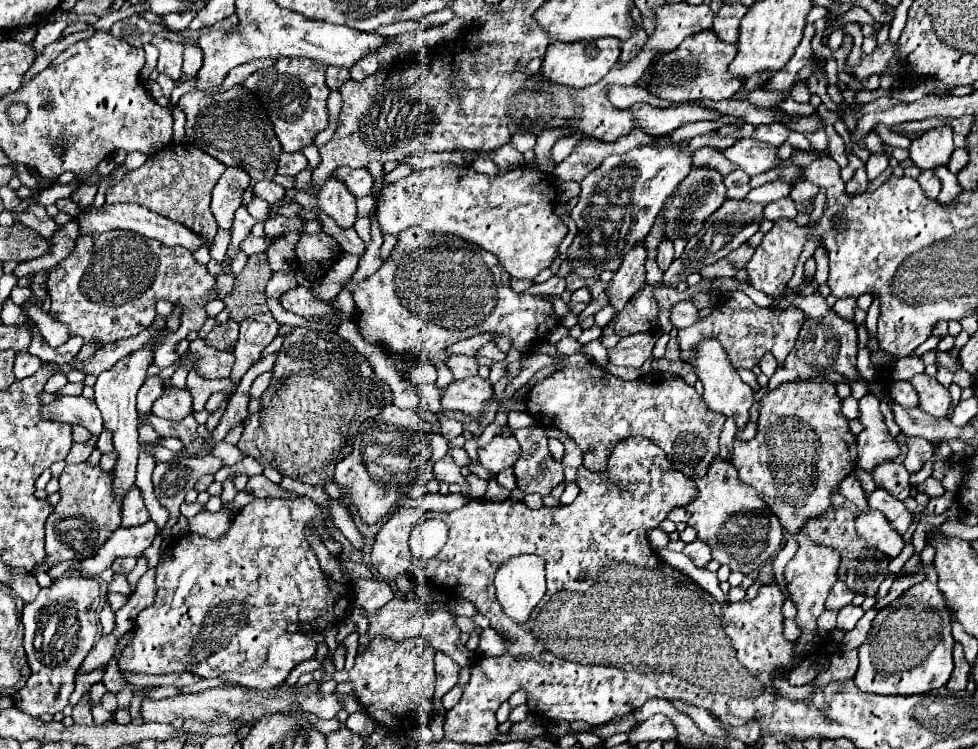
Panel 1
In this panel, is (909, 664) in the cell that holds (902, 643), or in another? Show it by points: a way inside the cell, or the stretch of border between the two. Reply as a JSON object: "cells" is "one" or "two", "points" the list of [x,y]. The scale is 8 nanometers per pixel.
{"cells":"one","points":[[904,654]]}

